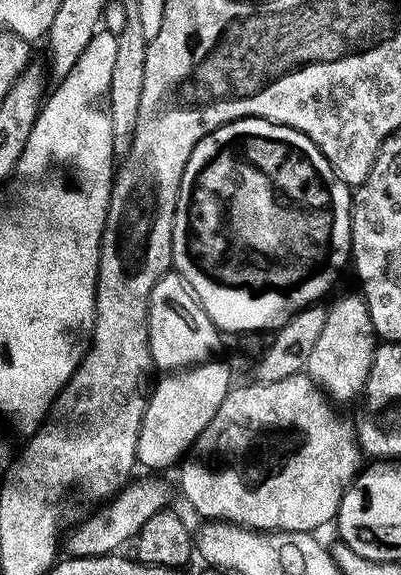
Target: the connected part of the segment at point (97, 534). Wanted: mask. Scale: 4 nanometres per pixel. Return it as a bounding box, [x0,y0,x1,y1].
[66,477,172,558]

